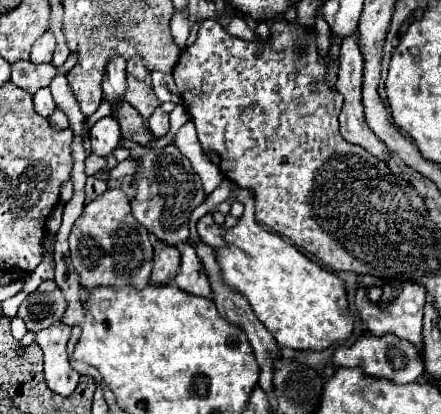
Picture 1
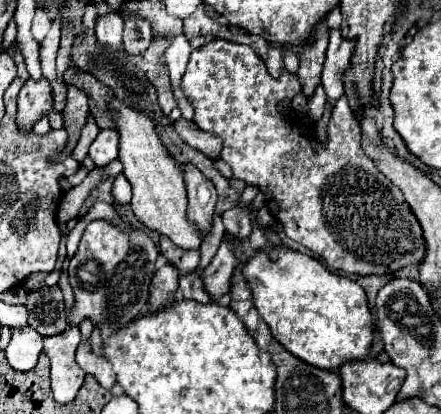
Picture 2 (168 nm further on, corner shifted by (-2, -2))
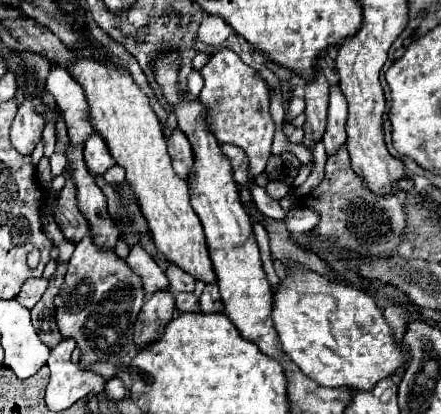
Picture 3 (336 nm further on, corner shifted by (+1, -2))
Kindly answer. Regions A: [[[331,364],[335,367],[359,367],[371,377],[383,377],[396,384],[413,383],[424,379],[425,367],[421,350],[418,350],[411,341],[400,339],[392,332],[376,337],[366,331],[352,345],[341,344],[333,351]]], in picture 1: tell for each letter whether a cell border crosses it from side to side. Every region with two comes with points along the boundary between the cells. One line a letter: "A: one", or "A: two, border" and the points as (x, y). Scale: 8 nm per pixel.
A: one

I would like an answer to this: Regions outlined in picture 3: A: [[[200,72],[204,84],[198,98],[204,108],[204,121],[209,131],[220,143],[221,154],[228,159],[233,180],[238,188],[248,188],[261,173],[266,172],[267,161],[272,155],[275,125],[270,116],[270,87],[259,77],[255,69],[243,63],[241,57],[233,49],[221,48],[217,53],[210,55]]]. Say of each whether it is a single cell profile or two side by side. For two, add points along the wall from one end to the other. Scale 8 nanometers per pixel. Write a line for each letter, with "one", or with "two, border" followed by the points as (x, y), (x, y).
A: two, border (220, 143), (234, 144), (240, 148), (246, 156), (248, 176), (253, 181)

